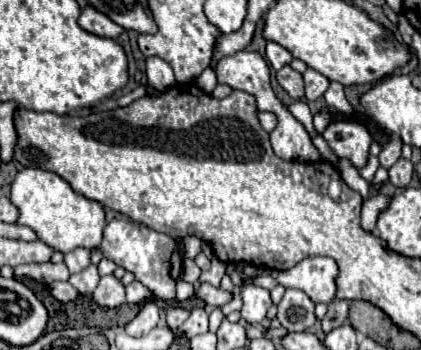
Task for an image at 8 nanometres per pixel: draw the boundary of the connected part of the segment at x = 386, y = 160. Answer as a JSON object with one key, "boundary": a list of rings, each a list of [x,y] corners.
{"boundary":[[[393,138],[379,154],[379,162],[381,166],[385,168],[391,168],[399,158],[401,158],[401,148],[403,148],[403,142],[399,138]]]}

